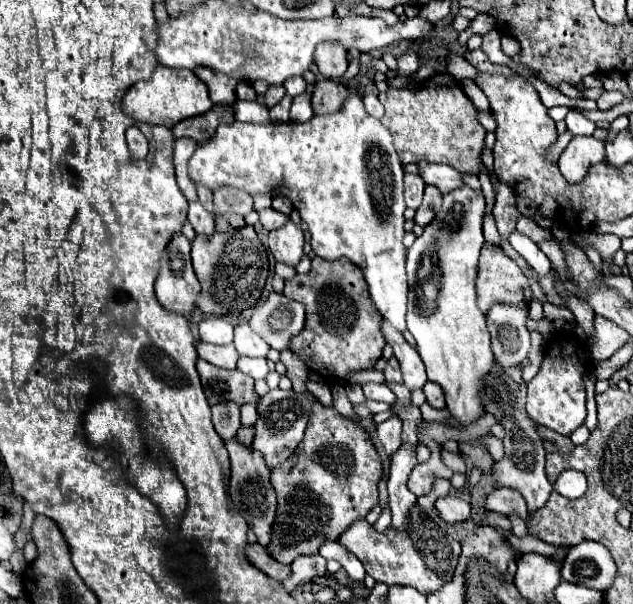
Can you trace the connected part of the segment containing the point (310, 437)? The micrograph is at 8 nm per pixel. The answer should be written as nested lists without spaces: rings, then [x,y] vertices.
[[[321,403],[313,405],[305,437],[297,445],[297,451],[281,463],[281,467],[273,467],[271,485],[277,493],[277,517],[271,529],[271,543],[267,545],[267,553],[283,565],[291,565],[301,555],[315,555],[325,541],[335,541],[339,535],[357,519],[365,517],[377,505],[377,483],[383,475],[381,457],[375,451],[369,435],[351,419],[345,419],[335,409],[325,407]]]

